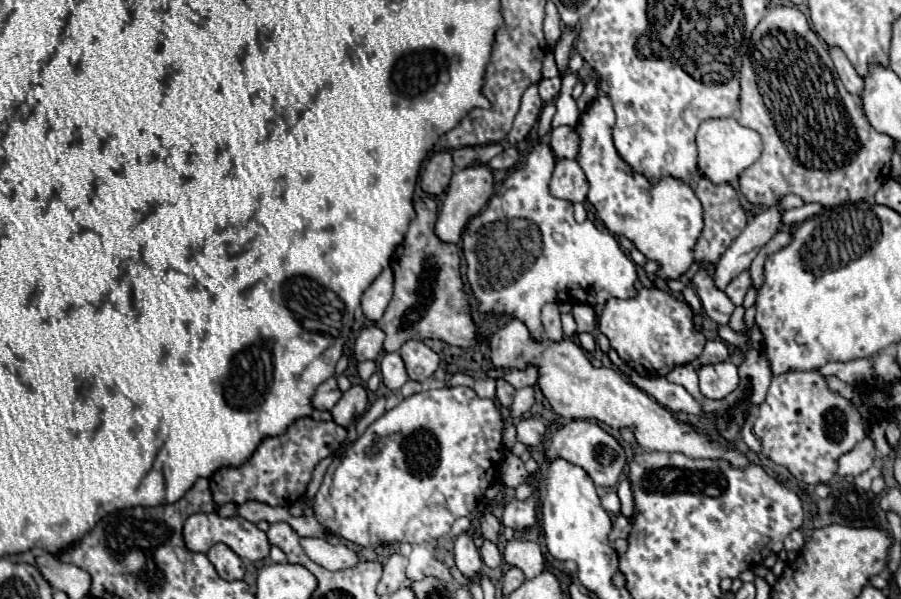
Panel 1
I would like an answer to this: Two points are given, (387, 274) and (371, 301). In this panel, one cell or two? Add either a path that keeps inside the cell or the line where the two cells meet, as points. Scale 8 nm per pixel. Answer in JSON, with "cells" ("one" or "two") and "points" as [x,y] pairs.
{"cells":"one","points":[[374,297]]}

